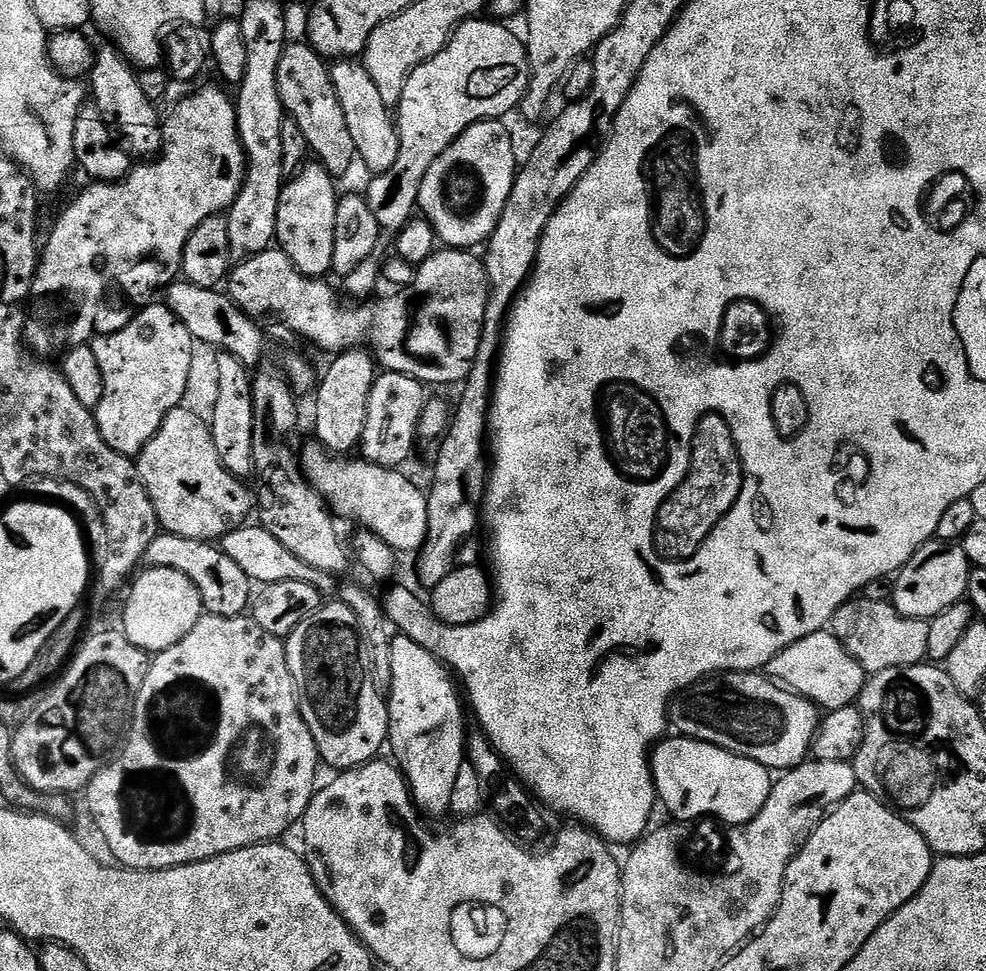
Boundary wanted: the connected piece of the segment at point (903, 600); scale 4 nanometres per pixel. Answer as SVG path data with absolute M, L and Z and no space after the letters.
M935 538L927 540L906 562L906 566L895 573L891 603L906 618L932 620L942 610L965 599L968 591L970 561L959 543Z

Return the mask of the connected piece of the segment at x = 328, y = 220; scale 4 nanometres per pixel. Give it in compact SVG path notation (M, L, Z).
M308 162L285 183L278 202L275 243L302 274L324 278L333 271L337 181L318 162Z

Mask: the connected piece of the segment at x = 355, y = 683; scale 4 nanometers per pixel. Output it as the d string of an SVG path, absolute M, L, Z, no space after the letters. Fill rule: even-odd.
M343 602L325 603L289 634L284 649L290 662L290 674L294 674L300 713L306 726L310 726L310 734L314 734L321 761L335 770L347 770L363 768L377 759L381 755L380 747L385 747L388 738L388 701L385 693L375 686L372 662L364 651L361 632L350 606Z

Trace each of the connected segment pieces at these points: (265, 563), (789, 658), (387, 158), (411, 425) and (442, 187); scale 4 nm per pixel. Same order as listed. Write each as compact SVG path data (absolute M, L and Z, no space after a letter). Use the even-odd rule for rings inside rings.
M247 524L228 532L220 542L220 547L228 557L234 559L238 566L245 571L246 576L253 580L253 583L263 586L282 581L300 581L314 586L321 594L321 597L335 597L340 590L340 583L337 575L328 572L325 568L316 568L296 558L292 552L288 552L279 540L260 524Z
M831 631L815 632L774 654L768 663L767 675L777 684L805 696L807 700L824 710L846 708L860 699L860 691L866 683L864 667L838 642Z
M352 58L333 63L330 71L338 102L342 102L342 114L346 114L346 127L354 137L359 163L364 163L372 174L390 170L390 166L394 166L394 158L398 158L400 133L394 123L393 113L386 106L386 102L382 102L378 86L374 86L374 78L370 78L363 63Z
M381 371L372 384L366 406L366 426L362 430L359 451L363 459L383 468L403 469L418 445L420 415L426 403L425 385L413 376Z
M480 120L454 138L422 178L419 211L436 231L439 243L450 248L475 249L498 226L498 218L516 181L518 160L512 136L500 120Z

